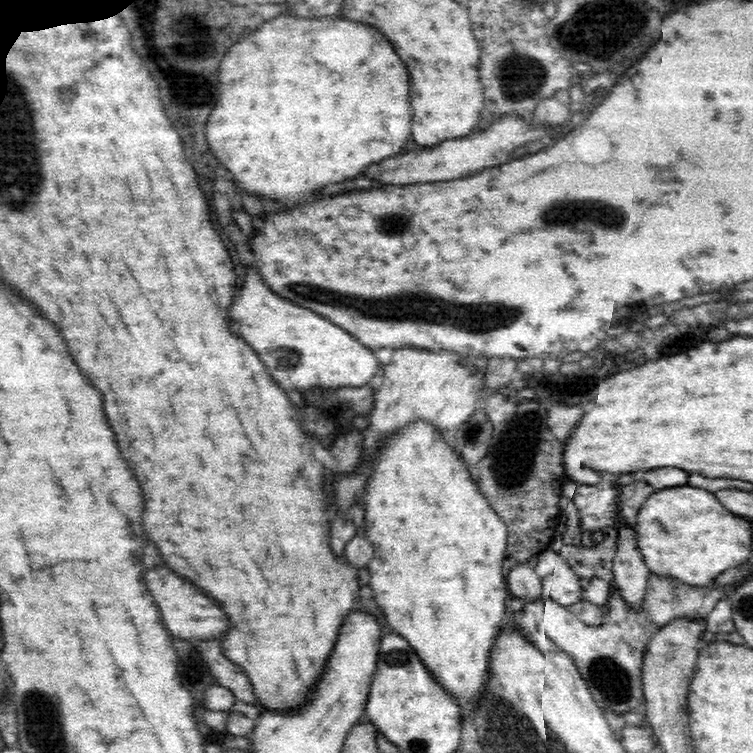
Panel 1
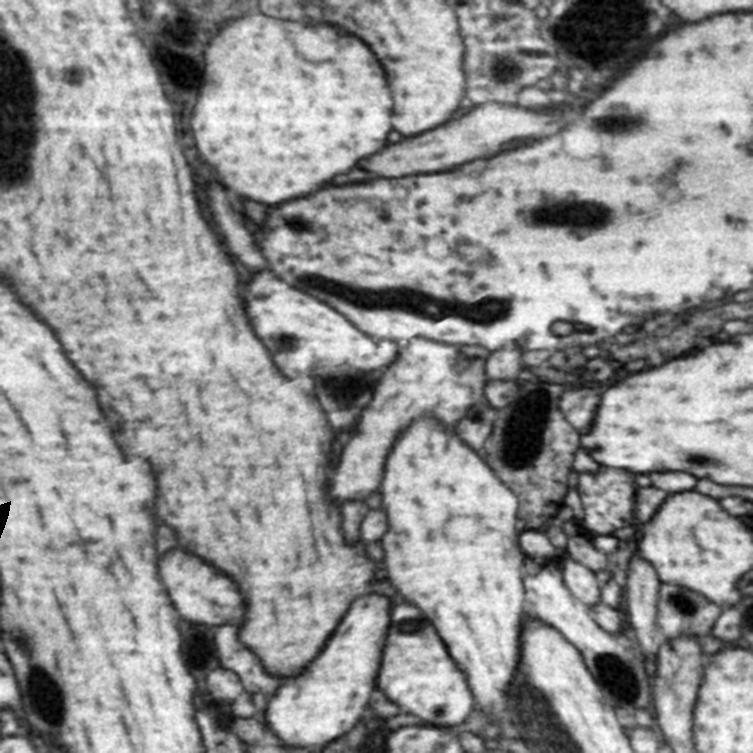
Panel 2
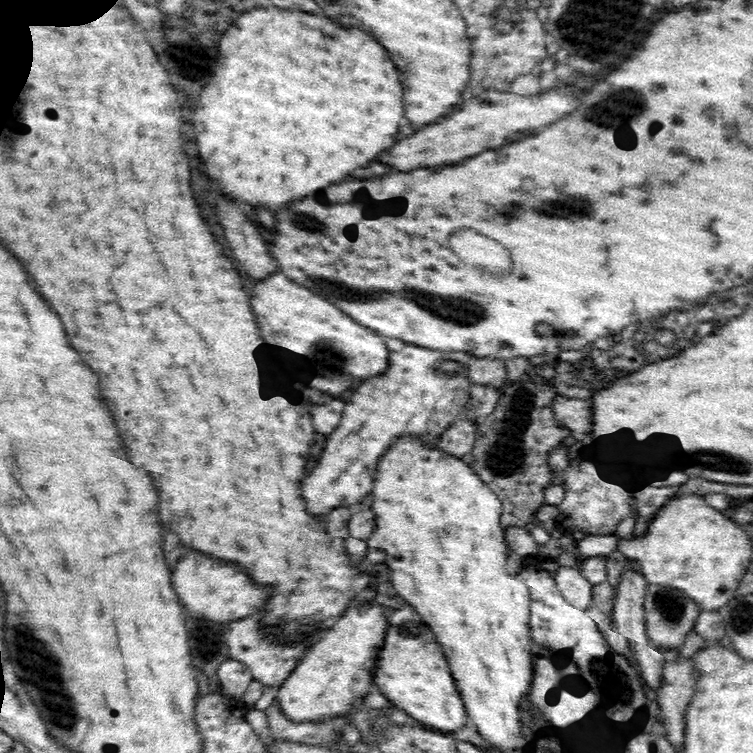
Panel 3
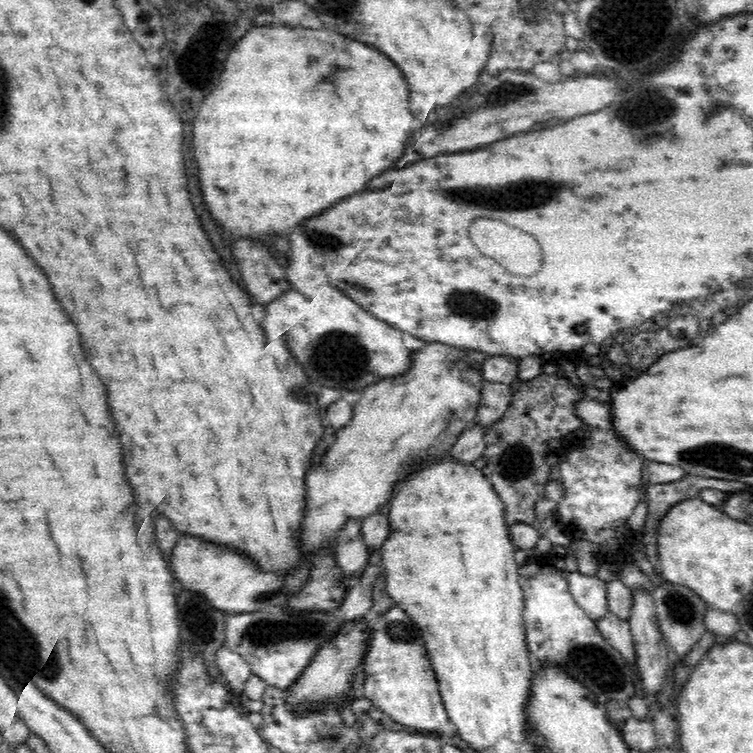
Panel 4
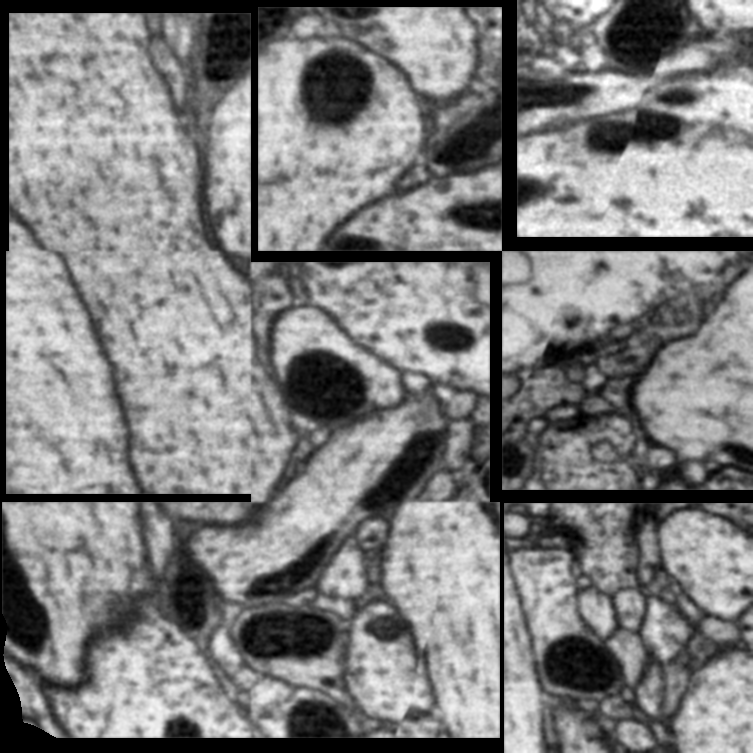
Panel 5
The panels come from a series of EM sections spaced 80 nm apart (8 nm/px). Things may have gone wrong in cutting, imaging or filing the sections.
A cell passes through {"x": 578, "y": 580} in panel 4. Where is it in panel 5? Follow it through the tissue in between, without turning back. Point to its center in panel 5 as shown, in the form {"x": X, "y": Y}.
{"x": 596, "y": 608}

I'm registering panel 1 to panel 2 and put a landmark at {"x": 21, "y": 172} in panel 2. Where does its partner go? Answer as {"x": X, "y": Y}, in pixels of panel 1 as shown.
{"x": 24, "y": 177}

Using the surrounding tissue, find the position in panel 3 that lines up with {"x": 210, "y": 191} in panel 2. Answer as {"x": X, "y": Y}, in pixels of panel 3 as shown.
{"x": 211, "y": 183}

